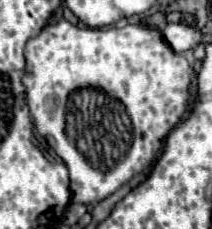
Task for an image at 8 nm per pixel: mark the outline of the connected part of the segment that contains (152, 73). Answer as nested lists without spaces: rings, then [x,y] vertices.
[[[123,17],[107,27],[75,27],[63,19],[29,39],[25,59],[27,67],[21,81],[27,91],[33,123],[49,147],[65,161],[71,177],[71,199],[83,205],[103,201],[135,173],[149,167],[157,159],[165,135],[187,109],[193,69],[183,55],[171,49],[159,29],[145,23],[127,24]]]

